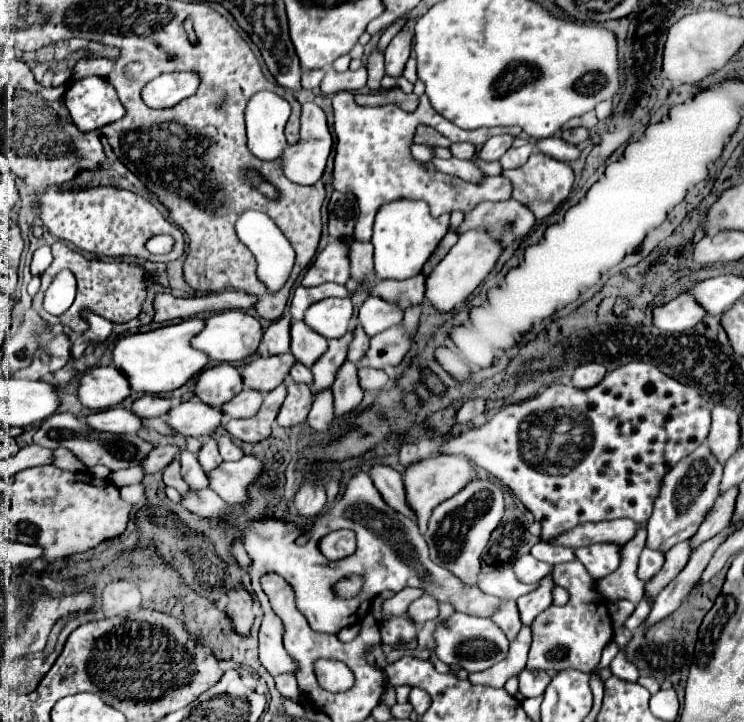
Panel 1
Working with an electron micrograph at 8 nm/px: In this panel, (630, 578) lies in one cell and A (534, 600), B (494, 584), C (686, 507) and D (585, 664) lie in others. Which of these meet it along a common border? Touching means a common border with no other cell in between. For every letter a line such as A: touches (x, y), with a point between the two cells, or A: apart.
A: apart
B: apart
C: touches (646, 535)
D: touches (602, 595)

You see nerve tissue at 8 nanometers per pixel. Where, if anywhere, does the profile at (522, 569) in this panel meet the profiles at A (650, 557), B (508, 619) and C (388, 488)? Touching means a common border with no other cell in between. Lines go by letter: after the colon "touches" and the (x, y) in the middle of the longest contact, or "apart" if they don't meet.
A: apart
B: apart
C: apart

